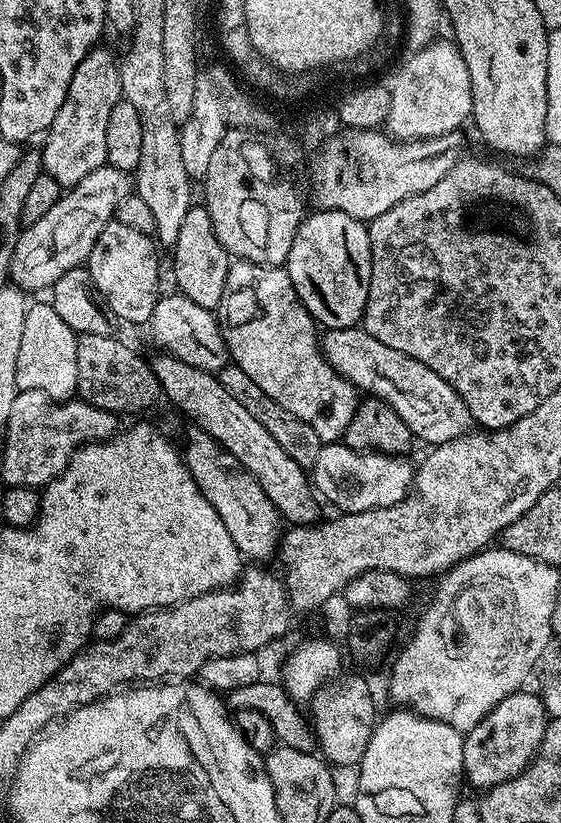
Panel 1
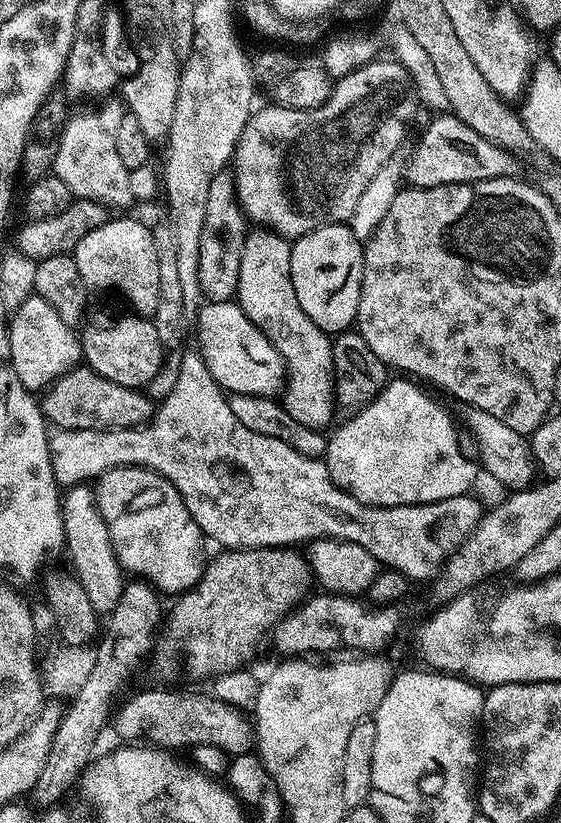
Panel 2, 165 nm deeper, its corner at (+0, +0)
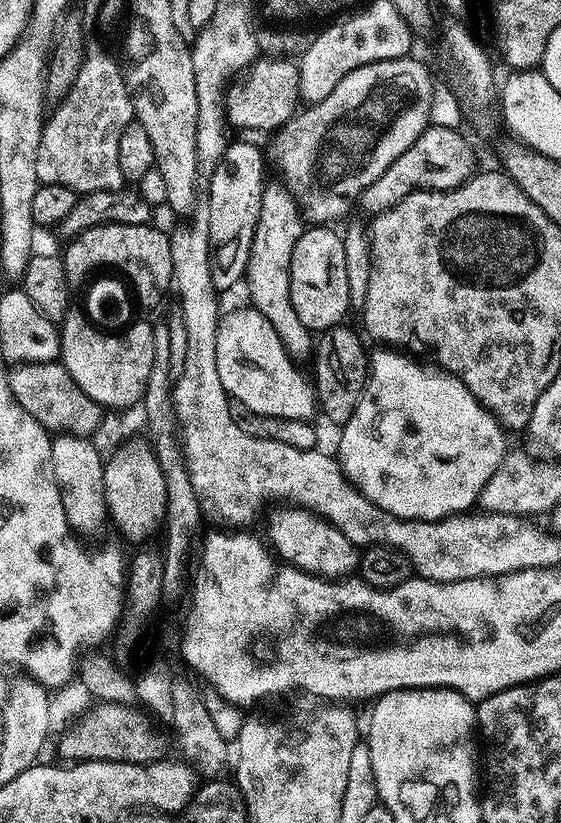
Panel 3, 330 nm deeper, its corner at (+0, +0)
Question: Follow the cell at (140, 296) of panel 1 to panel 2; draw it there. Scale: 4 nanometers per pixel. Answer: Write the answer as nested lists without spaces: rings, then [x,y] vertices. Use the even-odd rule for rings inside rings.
[[[108,218],[104,224],[90,230],[75,248],[78,274],[82,274],[84,287],[89,290],[109,288],[112,292],[121,292],[135,315],[155,317],[160,305],[157,243],[157,237],[152,237],[151,230],[142,221]]]

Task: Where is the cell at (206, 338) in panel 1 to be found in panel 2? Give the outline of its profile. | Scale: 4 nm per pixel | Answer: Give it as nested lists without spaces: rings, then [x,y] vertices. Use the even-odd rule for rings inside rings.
[[[217,300],[203,305],[205,308],[196,316],[196,344],[200,357],[206,362],[206,370],[231,395],[260,395],[275,397],[286,382],[284,359],[278,350],[246,318],[239,304]]]

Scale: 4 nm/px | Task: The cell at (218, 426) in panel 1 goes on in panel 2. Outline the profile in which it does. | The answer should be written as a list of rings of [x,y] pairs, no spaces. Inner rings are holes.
[[[135,314],[127,315],[120,316],[117,320],[89,319],[83,325],[84,332],[82,328],[82,360],[102,378],[121,386],[143,389],[150,378],[158,374],[166,359],[165,341],[151,319]]]

